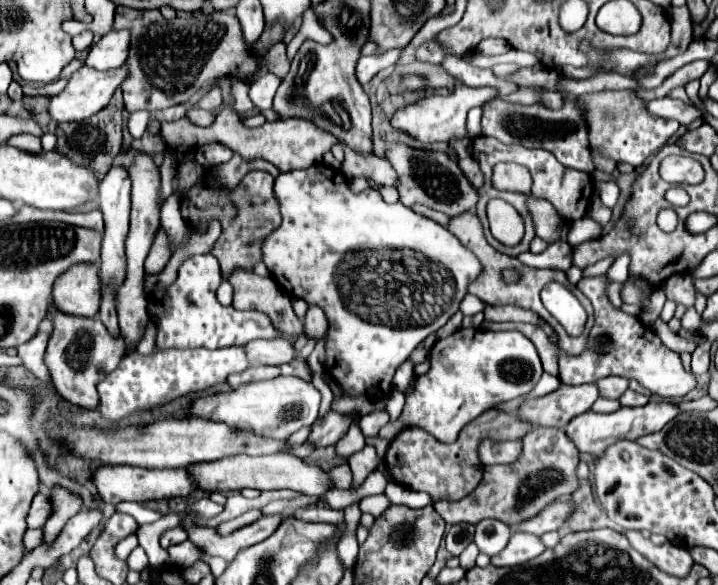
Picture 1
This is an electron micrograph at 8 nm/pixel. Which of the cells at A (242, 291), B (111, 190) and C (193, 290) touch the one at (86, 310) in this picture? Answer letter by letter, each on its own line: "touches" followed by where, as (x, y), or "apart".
A: apart
B: touches (100, 276)
C: apart

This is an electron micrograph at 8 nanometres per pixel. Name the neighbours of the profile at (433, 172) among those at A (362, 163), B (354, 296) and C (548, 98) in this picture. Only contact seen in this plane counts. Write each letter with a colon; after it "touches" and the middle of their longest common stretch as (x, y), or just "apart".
A: touches (393, 169)
B: touches (404, 204)
C: apart

